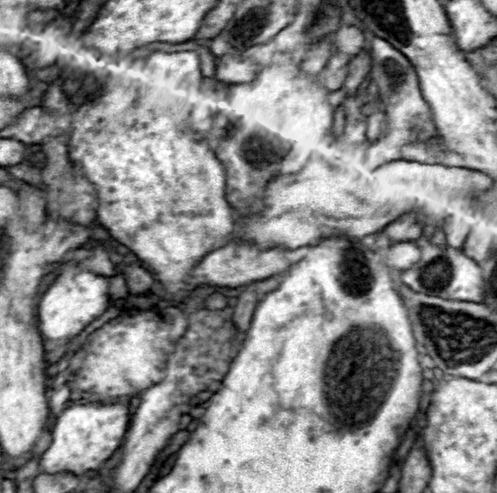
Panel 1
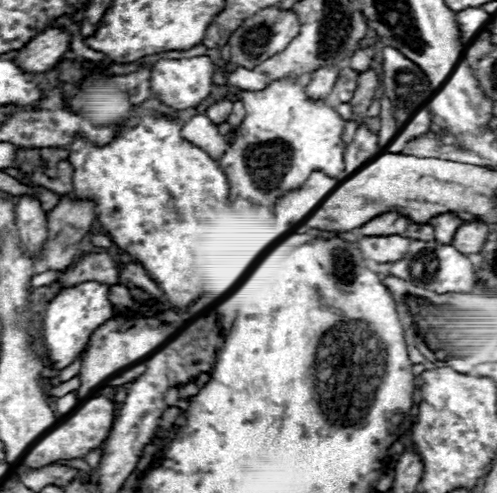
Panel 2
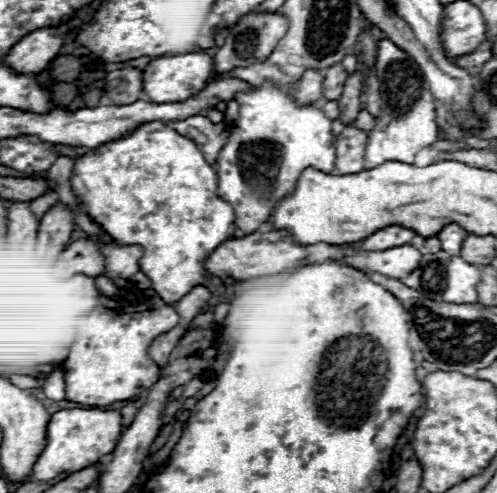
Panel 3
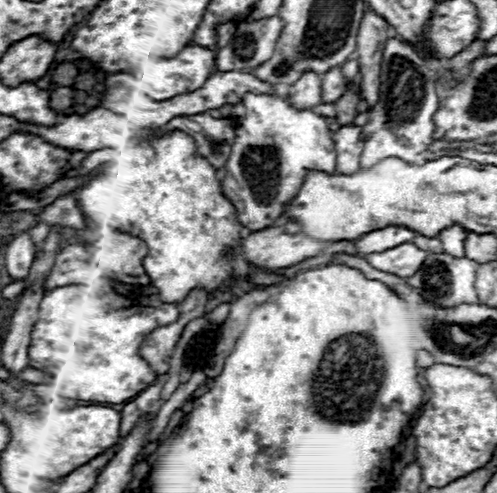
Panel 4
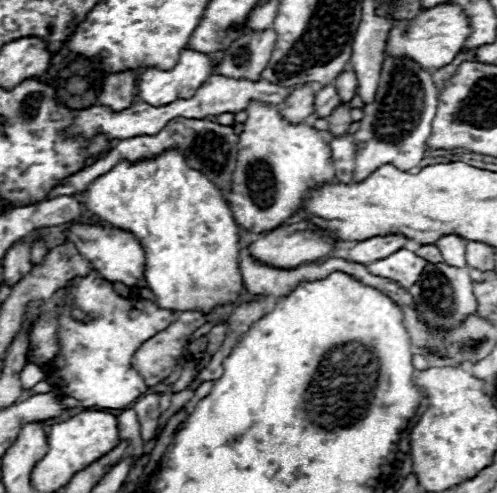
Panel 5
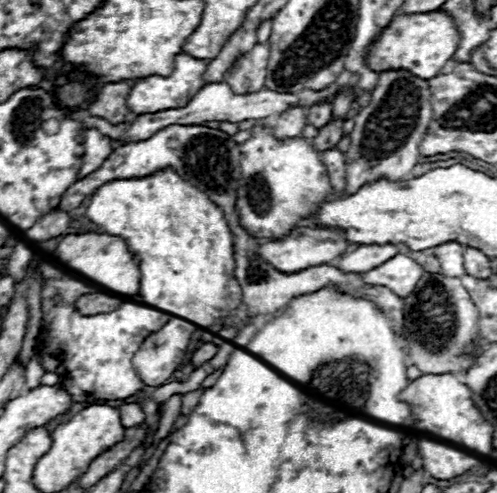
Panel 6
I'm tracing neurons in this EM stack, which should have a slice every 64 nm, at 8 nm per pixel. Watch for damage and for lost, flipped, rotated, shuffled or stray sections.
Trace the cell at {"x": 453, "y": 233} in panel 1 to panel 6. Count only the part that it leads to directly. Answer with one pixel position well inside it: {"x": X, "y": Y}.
{"x": 451, "y": 255}

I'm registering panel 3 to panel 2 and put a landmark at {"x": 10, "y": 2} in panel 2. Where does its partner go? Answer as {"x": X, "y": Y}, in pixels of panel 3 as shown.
{"x": 8, "y": 0}

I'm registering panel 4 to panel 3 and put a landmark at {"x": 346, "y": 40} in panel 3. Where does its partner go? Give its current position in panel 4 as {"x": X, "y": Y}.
{"x": 348, "y": 36}

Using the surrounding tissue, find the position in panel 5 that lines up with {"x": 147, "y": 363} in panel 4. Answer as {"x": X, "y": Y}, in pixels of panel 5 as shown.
{"x": 145, "y": 367}

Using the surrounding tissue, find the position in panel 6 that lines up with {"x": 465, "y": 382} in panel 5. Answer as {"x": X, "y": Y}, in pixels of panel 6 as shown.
{"x": 459, "y": 394}

